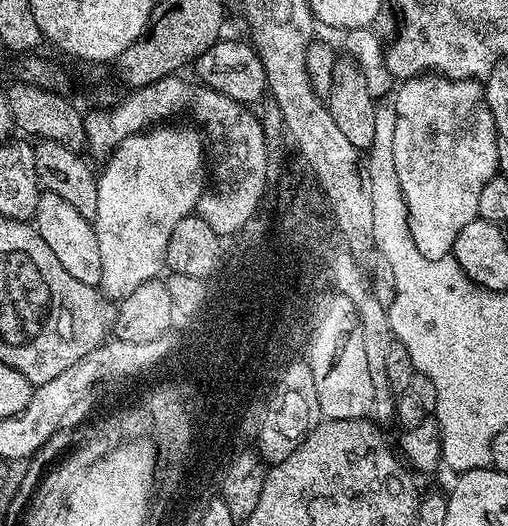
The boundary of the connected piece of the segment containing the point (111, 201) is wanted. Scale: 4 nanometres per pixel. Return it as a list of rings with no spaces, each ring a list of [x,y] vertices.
[[[157,124],[149,129],[141,130],[139,134],[131,134],[117,144],[111,154],[107,155],[104,171],[100,170],[97,177],[98,204],[97,214],[94,219],[96,235],[98,236],[98,253],[102,256],[102,276],[100,277],[99,289],[103,291],[109,299],[119,300],[125,294],[129,294],[138,288],[138,284],[149,277],[148,266],[153,266],[156,270],[164,270],[168,256],[168,244],[170,235],[174,232],[178,220],[189,217],[199,207],[200,196],[204,193],[206,185],[206,146],[201,135],[195,129],[183,130],[180,126],[168,126],[172,124]]]

